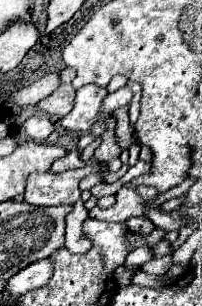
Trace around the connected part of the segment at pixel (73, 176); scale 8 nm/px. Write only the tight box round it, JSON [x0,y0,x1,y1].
[24,164,100,206]

